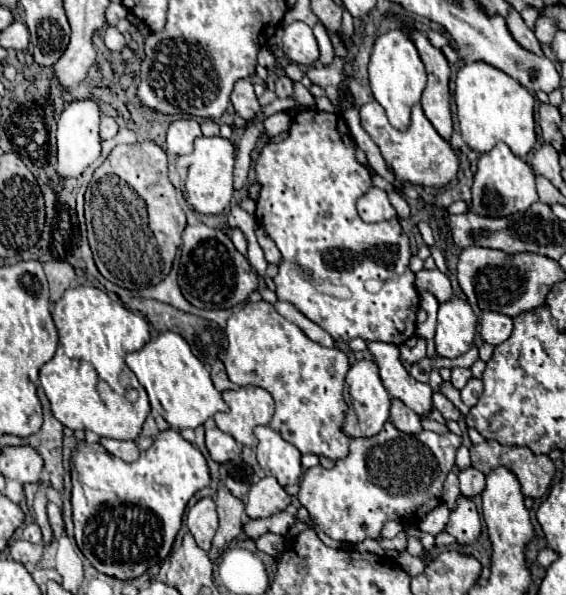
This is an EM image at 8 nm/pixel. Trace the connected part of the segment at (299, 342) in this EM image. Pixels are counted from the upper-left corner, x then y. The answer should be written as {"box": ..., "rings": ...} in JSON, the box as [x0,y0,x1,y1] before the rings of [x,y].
{"box":[225,303,351,461],"rings":[[[245,303],[233,313],[233,323],[239,331],[231,331],[231,317],[225,327],[229,341],[225,369],[229,379],[237,385],[257,385],[271,393],[275,401],[271,429],[301,453],[327,455],[333,461],[345,457],[351,439],[343,429],[347,413],[343,385],[349,357],[337,347],[327,349],[311,341],[297,325],[281,317],[271,303]]]}

